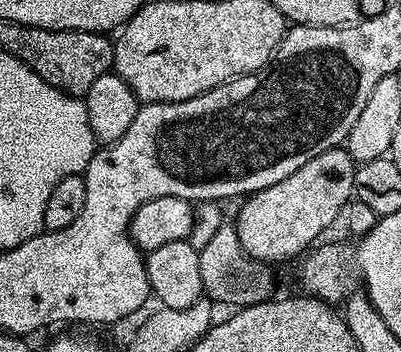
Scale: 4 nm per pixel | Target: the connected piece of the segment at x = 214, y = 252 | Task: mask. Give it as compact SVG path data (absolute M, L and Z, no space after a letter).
M226 226L216 227L214 235L206 243L201 243L198 255L200 256L200 280L202 281L203 291L207 295L211 294L216 301L227 302L230 308L241 308L268 302L275 297L274 274L270 271L273 269L267 263L255 262L253 258L247 256L238 242L237 233L232 232L231 227L230 230Z

